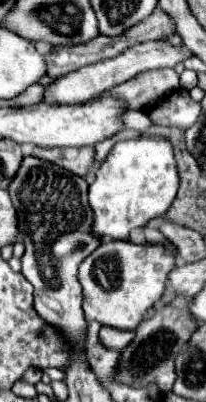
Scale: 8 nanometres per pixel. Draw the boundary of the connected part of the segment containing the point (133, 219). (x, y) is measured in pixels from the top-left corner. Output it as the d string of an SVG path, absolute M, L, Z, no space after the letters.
M143 134L137 140L123 140L117 142L115 148L109 152L105 162L99 166L95 174L95 182L89 186L89 204L93 210L93 226L91 234L95 238L103 240L129 240L131 230L145 228L151 220L163 216L179 188L179 176L177 176L177 164L173 158L173 148L167 138L161 136L149 136Z

